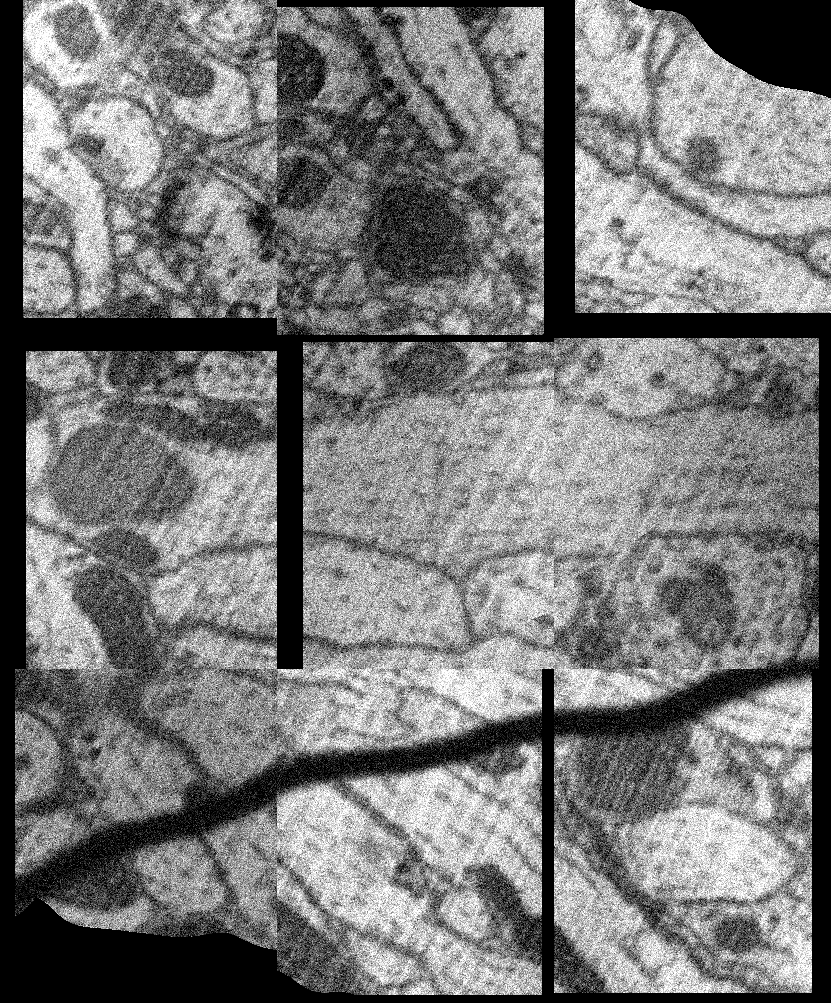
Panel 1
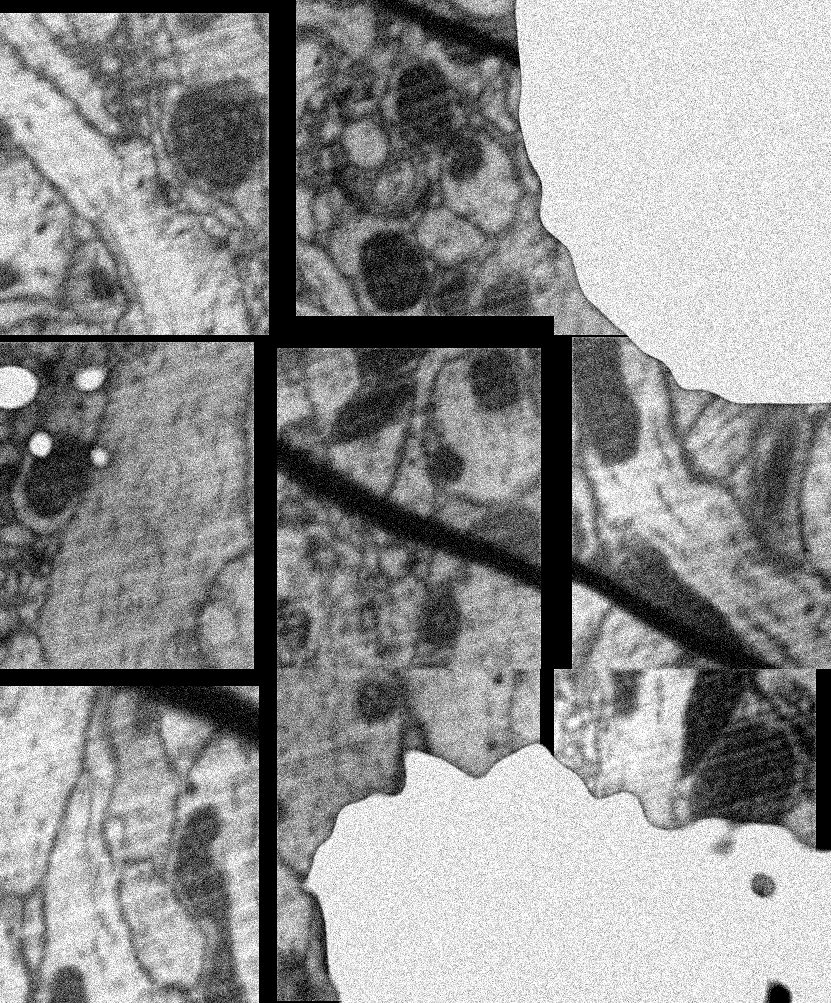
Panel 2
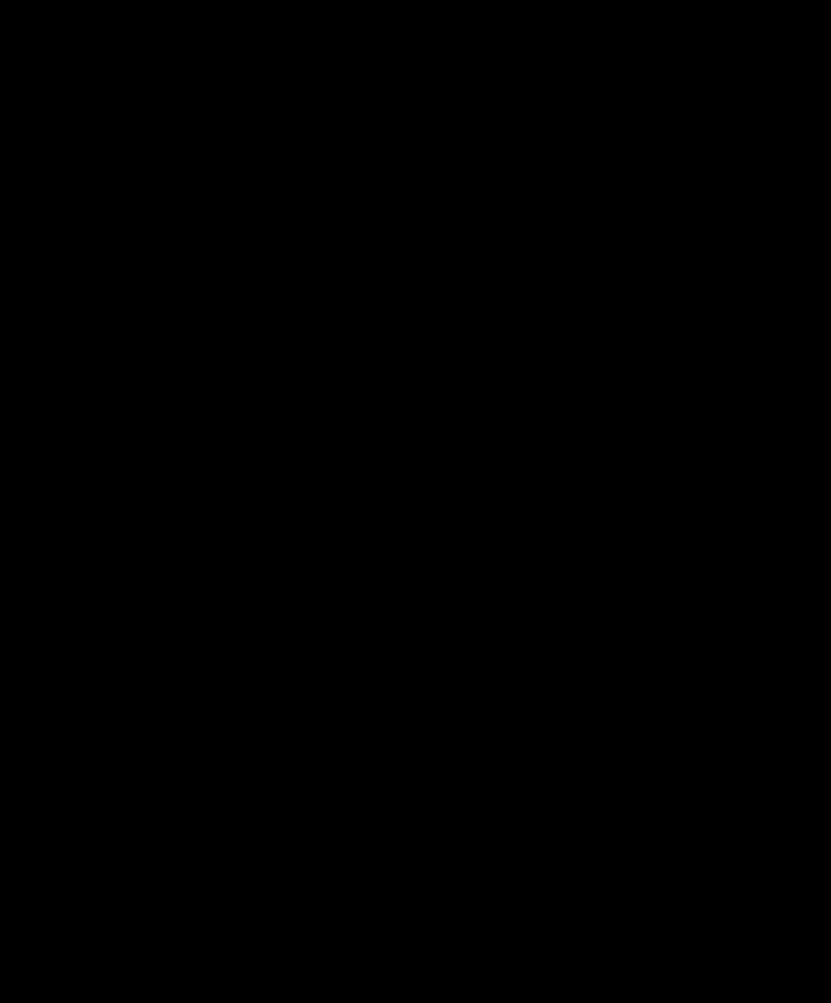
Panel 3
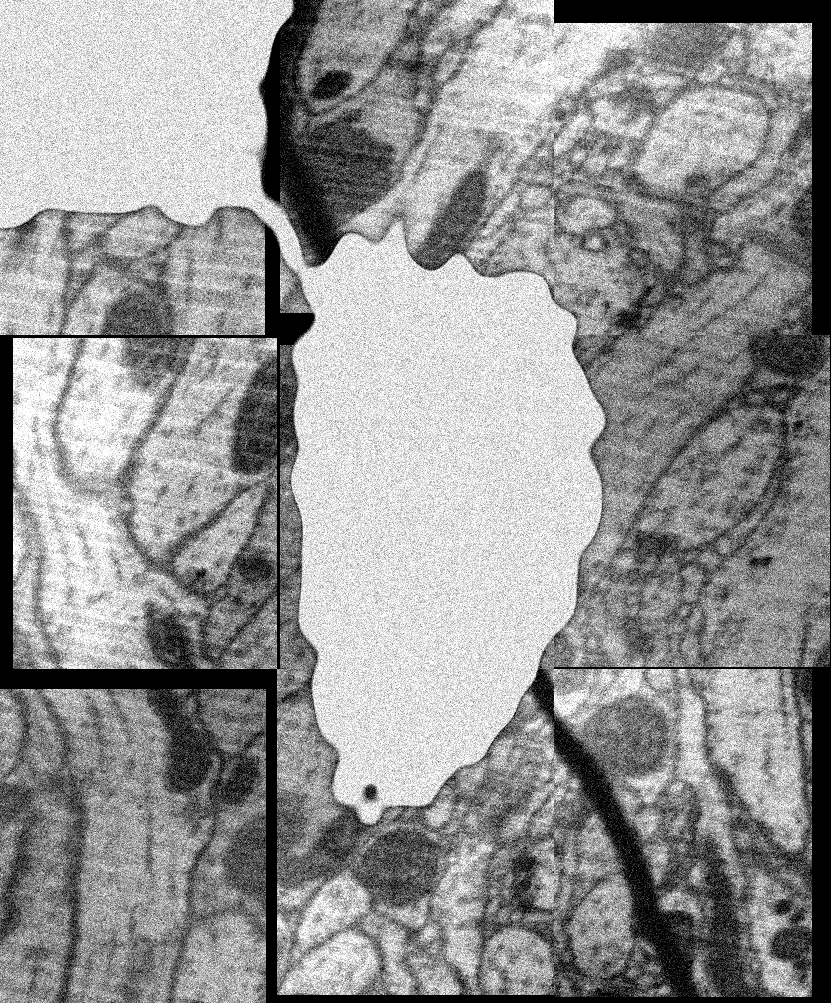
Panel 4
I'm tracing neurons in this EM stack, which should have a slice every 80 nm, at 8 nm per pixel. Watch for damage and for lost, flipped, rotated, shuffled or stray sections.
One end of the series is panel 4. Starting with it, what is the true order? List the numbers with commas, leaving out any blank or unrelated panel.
4, 2, 1

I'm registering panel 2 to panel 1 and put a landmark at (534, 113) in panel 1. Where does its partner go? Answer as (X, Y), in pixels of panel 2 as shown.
(68, 225)

